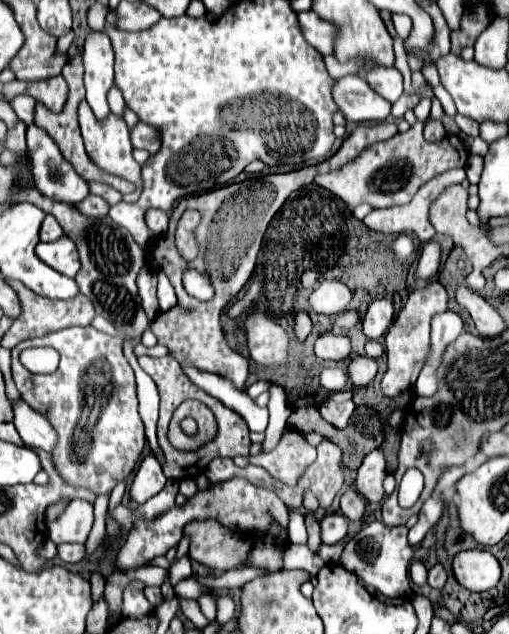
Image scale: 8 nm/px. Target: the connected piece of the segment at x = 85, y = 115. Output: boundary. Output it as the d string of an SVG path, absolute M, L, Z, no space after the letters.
M83 100L79 104L79 124L81 124L81 134L85 140L85 148L87 154L95 160L95 164L103 170L107 170L109 174L121 176L129 182L133 182L137 186L137 190L141 190L141 166L133 160L131 156L131 140L129 140L129 128L125 124L123 118L115 118L113 114L109 114L103 120L97 120L93 110L89 108L89 104Z

